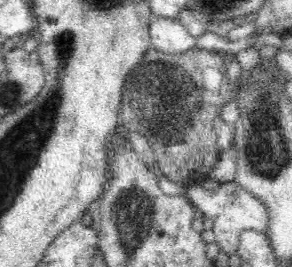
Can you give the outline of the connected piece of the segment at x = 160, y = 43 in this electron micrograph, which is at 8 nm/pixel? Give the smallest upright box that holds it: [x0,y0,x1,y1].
[149,17,196,52]

